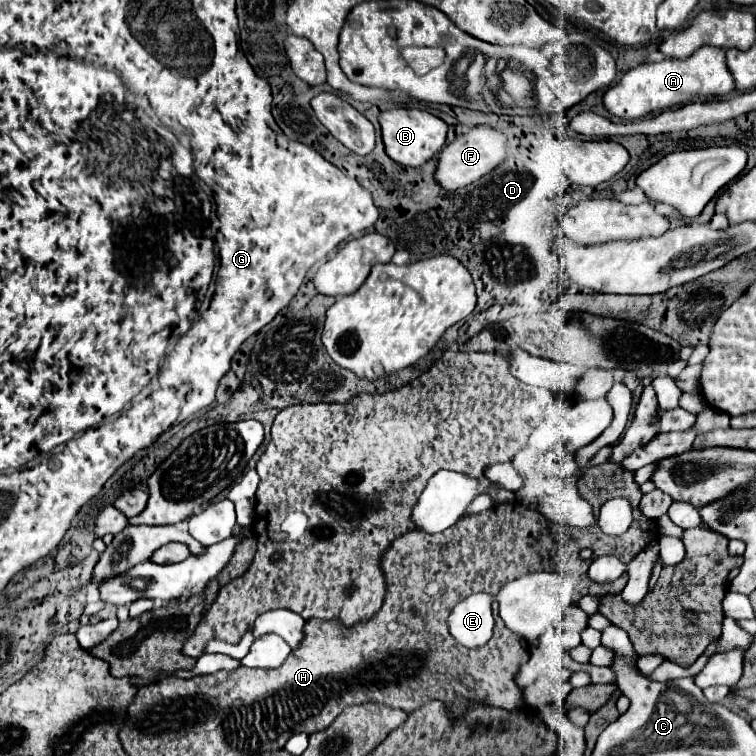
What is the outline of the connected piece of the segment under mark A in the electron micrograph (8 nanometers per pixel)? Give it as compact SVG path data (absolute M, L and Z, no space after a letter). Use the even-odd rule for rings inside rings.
M705 45L687 59L663 59L657 63L643 63L623 75L623 79L609 87L603 95L605 109L619 119L639 119L653 111L667 111L689 101L707 101L725 97L735 89L735 79L727 71L725 49Z

